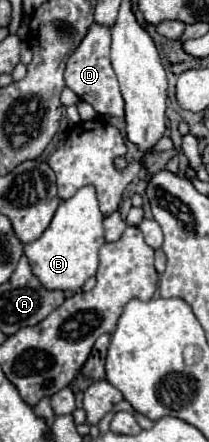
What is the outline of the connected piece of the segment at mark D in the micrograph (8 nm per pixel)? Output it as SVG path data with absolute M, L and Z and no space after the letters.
M93 25L77 51L69 57L67 69L65 69L65 83L71 91L79 95L81 101L89 103L99 115L111 115L117 119L123 119L123 95L117 85L117 77L113 73L111 61L109 61L109 47L111 47L111 27Z

